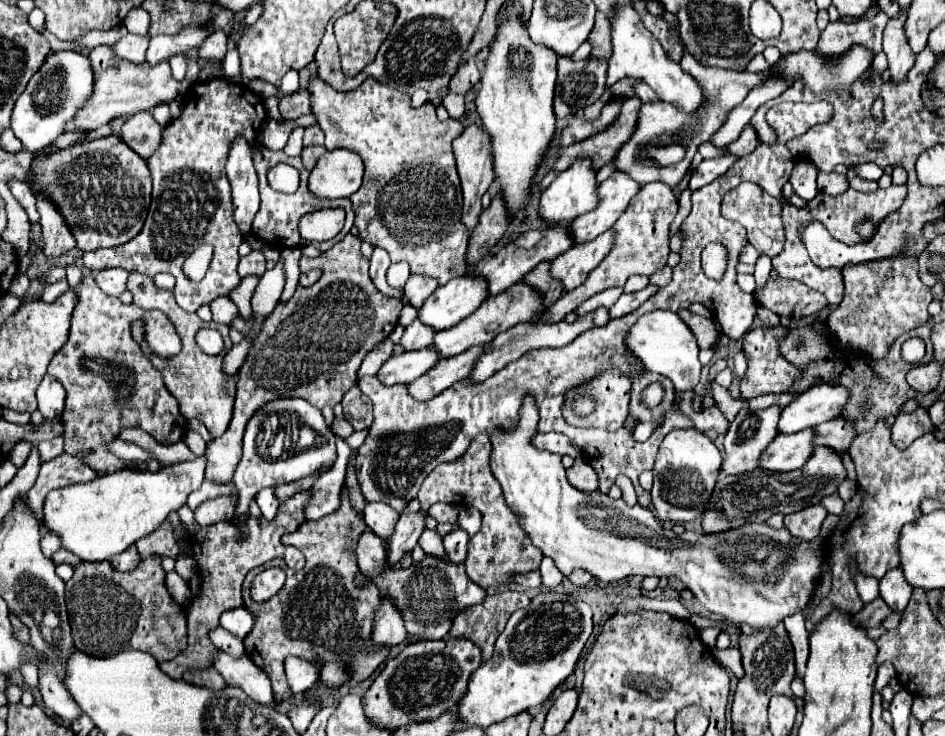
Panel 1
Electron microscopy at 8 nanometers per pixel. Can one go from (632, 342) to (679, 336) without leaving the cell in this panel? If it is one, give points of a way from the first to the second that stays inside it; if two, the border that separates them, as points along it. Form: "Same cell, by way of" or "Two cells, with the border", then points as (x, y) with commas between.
Same cell, by way of (650, 336)

